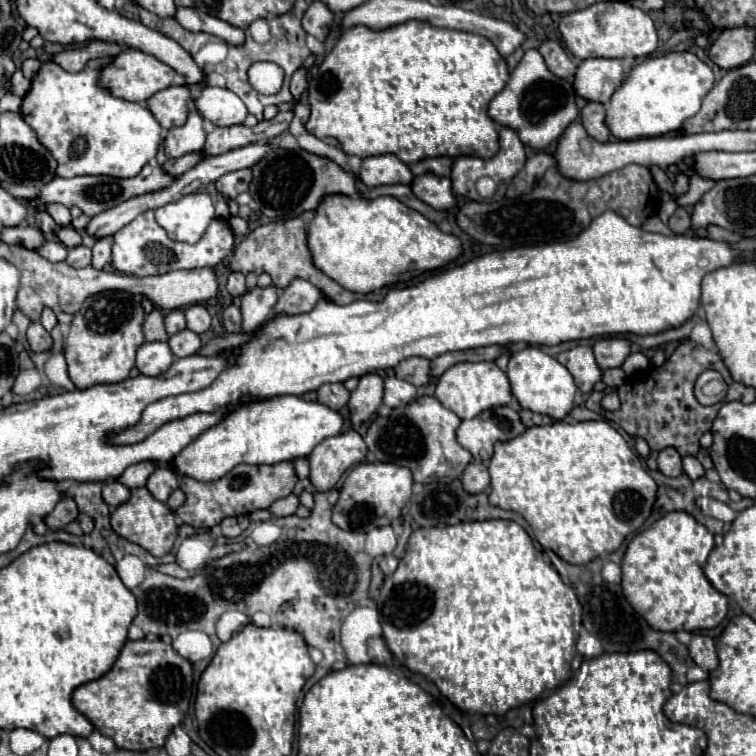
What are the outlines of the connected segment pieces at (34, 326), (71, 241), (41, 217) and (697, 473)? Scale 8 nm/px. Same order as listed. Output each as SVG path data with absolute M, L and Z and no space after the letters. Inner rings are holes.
M33 321L29 325L29 329L27 329L27 341L29 341L31 349L37 351L37 353L51 349L51 343L53 343L51 335L43 329L43 325L39 321Z
M71 225L62 227L58 233L58 238L67 248L75 247L82 243L81 234Z
M39 211L39 213L37 213L37 227L39 227L45 235L51 235L51 233L55 231L55 221L53 221L53 217L51 217L49 213Z
M683 457L683 471L685 471L685 475L687 475L691 481L695 481L695 479L699 479L699 477L705 475L703 465L701 465L695 457Z

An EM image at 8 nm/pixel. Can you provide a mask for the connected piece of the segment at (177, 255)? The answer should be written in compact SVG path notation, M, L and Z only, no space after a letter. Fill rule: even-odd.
M143 211L139 217L135 217L131 223L127 223L123 229L119 229L113 235L113 247L111 247L111 267L119 273L127 275L161 275L169 273L173 269L195 269L195 267L215 267L219 265L229 251L233 251L233 233L229 225L223 219L215 219L199 243L177 243L171 241L161 225L157 225L153 211Z

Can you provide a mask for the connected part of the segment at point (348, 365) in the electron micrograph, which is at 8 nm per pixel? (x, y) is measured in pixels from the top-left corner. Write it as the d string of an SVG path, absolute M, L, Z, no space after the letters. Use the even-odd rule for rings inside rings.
M605 211L571 241L479 255L465 265L431 275L419 285L393 287L387 291L383 301L363 299L349 305L335 305L333 301L321 299L309 313L281 313L255 329L247 343L221 351L221 355L233 359L235 365L219 373L207 389L165 397L147 405L135 427L107 435L107 441L111 445L135 445L167 421L183 419L193 413L215 413L217 409L239 401L243 395L249 395L251 399L267 399L275 395L301 397L303 393L317 391L323 383L343 383L371 371L393 369L409 357L435 359L449 351L465 351L497 343L505 345L523 341L529 345L559 345L563 341L619 333L661 333L665 329L679 327L693 317L701 297L701 279L707 273L725 267L731 261L739 261L741 257L745 255L731 249L725 241L647 233L641 227L629 225L621 215Z

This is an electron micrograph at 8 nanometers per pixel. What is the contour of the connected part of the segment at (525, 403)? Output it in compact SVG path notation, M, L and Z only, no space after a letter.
M527 347L523 351L515 351L509 359L507 377L513 387L513 397L519 401L521 407L525 407L529 411L543 413L543 415L549 415L551 419L561 421L573 409L573 401L575 401L575 393L577 393L573 375L555 357L543 353L537 347Z

